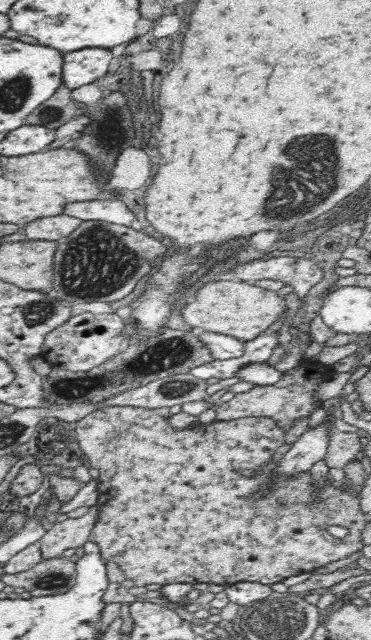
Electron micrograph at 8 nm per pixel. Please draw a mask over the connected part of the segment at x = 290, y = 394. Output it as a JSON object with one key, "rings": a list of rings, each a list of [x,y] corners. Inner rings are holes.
{"rings":[[[300,364],[287,372],[284,372],[282,378],[272,384],[272,386],[259,386],[252,388],[250,392],[236,395],[228,402],[219,402],[216,411],[216,420],[229,421],[230,419],[239,419],[242,417],[268,417],[276,420],[276,423],[288,430],[295,418],[300,416],[310,416],[314,408],[319,406],[320,400],[313,397],[316,387],[324,380],[330,377],[328,366],[318,364]]]}

